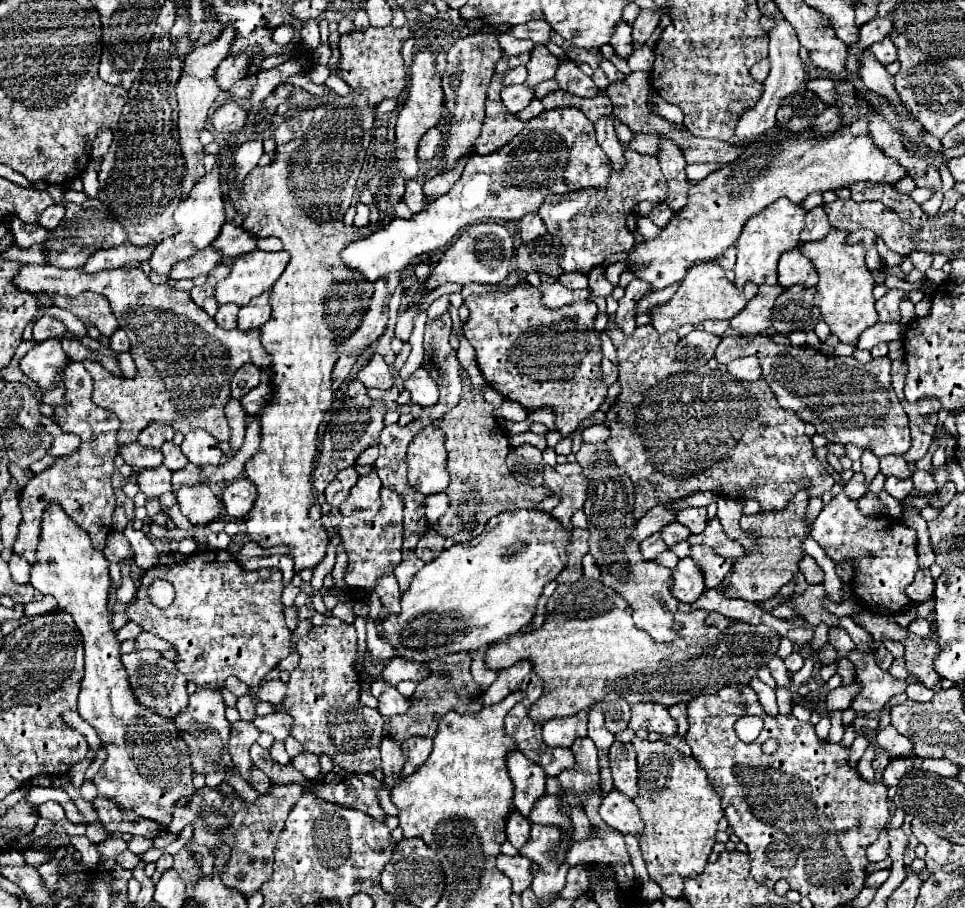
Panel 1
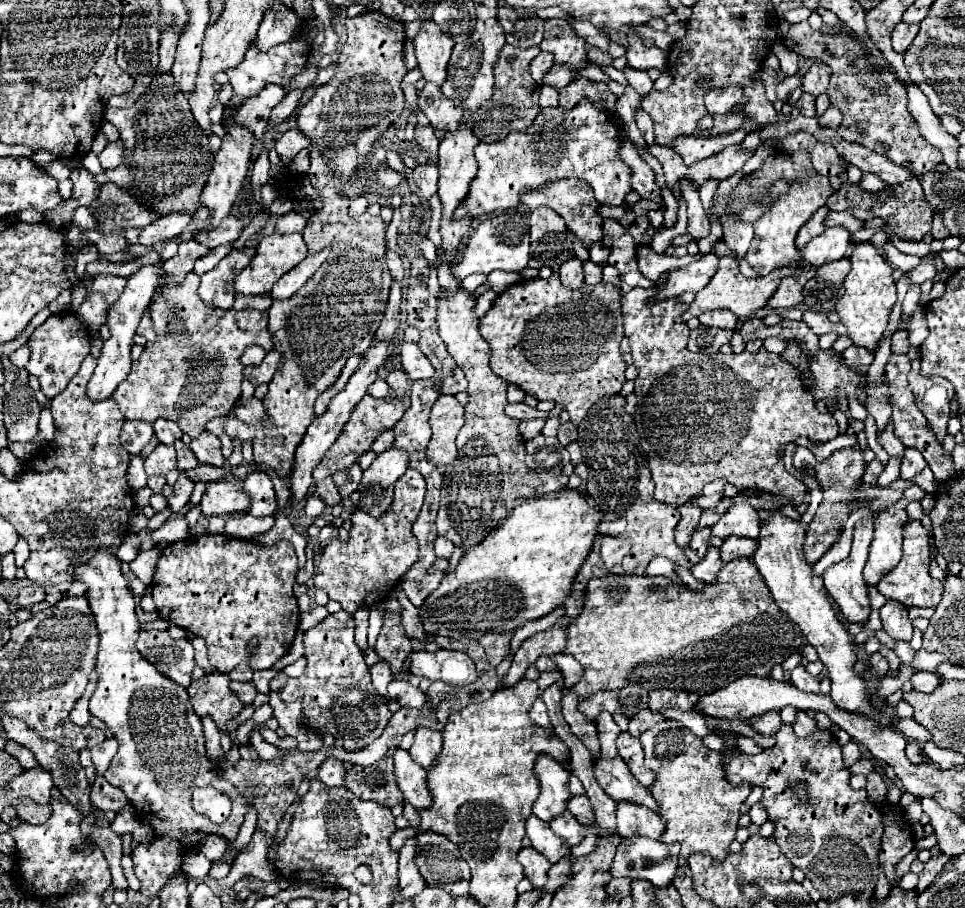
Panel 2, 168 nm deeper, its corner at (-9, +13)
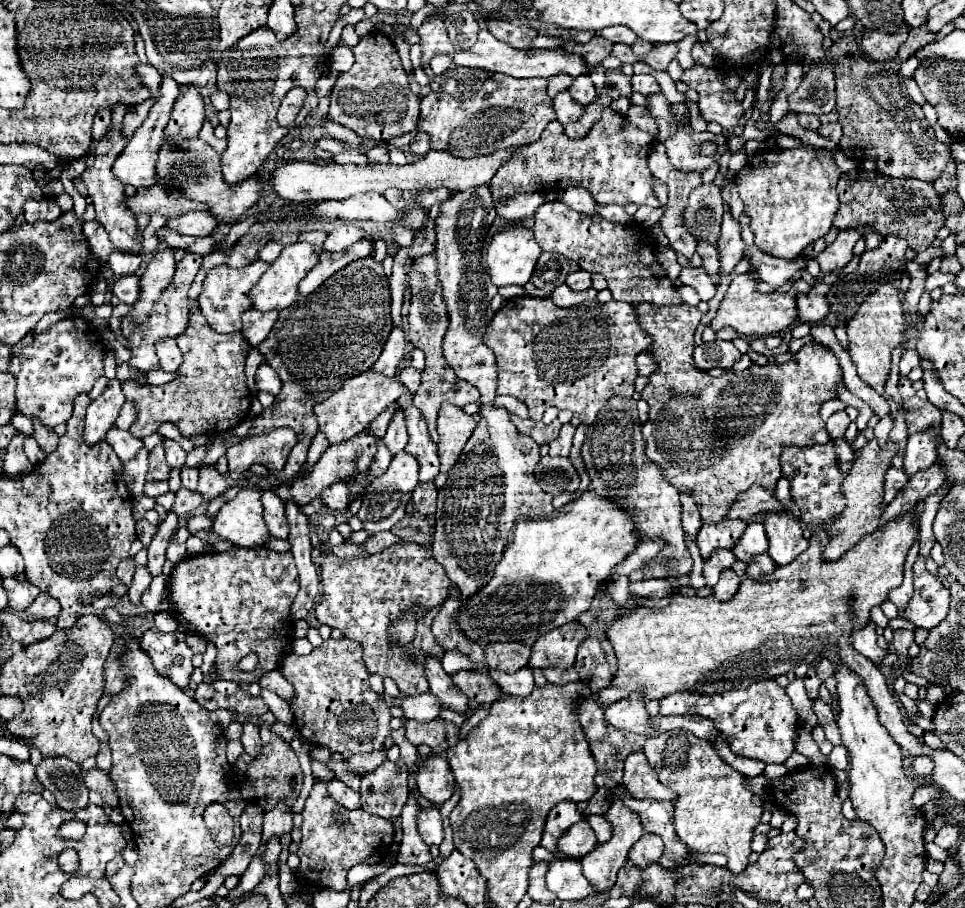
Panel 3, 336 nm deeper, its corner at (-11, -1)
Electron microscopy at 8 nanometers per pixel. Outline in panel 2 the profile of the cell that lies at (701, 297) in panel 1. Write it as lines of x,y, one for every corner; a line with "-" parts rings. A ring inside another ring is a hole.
724,256
720,258
720,268
718,272
714,274
714,278
710,280
710,284
698,292
696,300
690,304
690,308
680,316
682,322
688,322
690,318
694,316
700,316
708,310
718,310
718,308
728,308
732,310
738,318
748,318
752,316
754,312
758,312
760,308
764,308
768,304
768,300
772,298
772,294
778,290
780,286
780,280
786,278
786,276
794,276
802,272
800,266
788,266
788,268
776,268
774,272
770,272
768,276
762,276
762,278
746,278
740,274
738,270
738,260
736,258
730,258
730,256

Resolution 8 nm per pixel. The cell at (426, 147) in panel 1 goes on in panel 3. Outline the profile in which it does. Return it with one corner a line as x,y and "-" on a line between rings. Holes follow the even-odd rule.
420,130
420,132
414,136
414,140
410,142
410,149
414,154
418,154
418,156
428,154
430,144
428,144
428,136
426,136
422,130

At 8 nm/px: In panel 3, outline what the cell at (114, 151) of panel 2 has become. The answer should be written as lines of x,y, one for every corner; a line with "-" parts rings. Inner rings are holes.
164,76
162,78
162,84
160,84
160,96
158,100
154,102
148,118
144,120
144,124
134,132
132,140
126,144
126,148
120,152
120,156
116,158
114,166
112,166
112,174
122,182
122,184
132,184
132,186
152,186
154,184
154,178
156,178
156,168
154,168
154,162
156,162
156,152
162,144
162,136
164,136
164,126
168,124
168,118
170,118
170,112
172,112
172,106
174,106
174,100
180,92
180,84
170,78
170,76

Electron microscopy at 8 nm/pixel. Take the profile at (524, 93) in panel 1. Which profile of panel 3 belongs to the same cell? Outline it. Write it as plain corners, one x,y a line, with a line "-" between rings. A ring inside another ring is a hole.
582,74
580,78
572,78
572,86
568,88
568,92
572,94
572,98
576,98
576,102
584,106
596,98
596,90
588,74

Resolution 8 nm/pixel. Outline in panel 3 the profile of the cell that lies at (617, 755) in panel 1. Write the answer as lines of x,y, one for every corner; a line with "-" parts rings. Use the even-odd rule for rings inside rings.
632,752
624,762
624,786
626,790
638,798
652,798
652,800
676,800
676,794
666,788
658,778
652,766
648,764
642,752

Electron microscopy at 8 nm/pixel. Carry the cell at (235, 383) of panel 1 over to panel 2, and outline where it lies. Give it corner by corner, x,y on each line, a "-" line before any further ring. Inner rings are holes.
270,350
270,352
266,352
264,360
262,360
258,366
246,366
246,368
244,368
244,376
246,376
254,386
258,386
258,384
262,384
262,382
270,382
270,378
274,376
274,372
276,372
276,368
278,368
278,362
280,362
280,354
274,352
274,350

